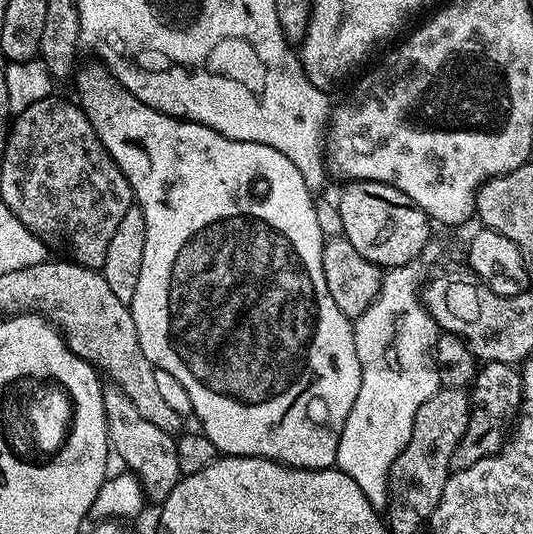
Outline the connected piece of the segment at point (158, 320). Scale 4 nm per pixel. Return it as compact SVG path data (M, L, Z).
M101 64L84 68L82 66L77 71L77 78L78 94L82 97L80 99L82 111L88 116L92 128L96 128L96 136L100 136L104 148L110 153L112 160L120 168L120 172L124 172L128 184L134 189L134 201L142 209L142 215L144 216L144 228L146 229L144 232L144 261L140 264L140 281L136 284L136 296L132 296L132 300L128 304L132 312L132 320L136 324L138 343L144 352L144 356L157 369L172 372L172 376L176 376L176 380L180 380L180 384L184 384L184 389L188 392L188 400L192 400L193 417L198 418L199 424L202 425L199 426L201 433L206 434L208 440L212 440L212 444L216 444L216 448L223 455L236 458L267 458L273 462L282 462L286 466L295 466L301 470L331 469L338 460L338 445L340 444L342 429L348 420L348 412L352 412L352 404L356 404L356 396L360 396L362 369L360 368L360 356L356 356L356 340L354 339L354 327L351 319L346 318L344 312L340 312L340 308L336 308L336 300L332 300L332 296L328 296L328 283L324 280L324 264L322 263L324 239L316 221L316 208L314 207L316 198L304 184L304 176L300 176L300 168L296 168L296 164L292 164L292 160L288 160L288 156L284 156L284 152L276 152L276 148L268 148L268 144L232 140L199 122L187 122L185 118L174 118L170 114L154 110L148 104L141 102L136 96L132 96L132 92L128 92L128 88L121 86L112 77L110 71Z

